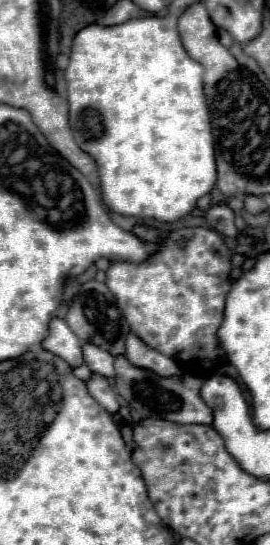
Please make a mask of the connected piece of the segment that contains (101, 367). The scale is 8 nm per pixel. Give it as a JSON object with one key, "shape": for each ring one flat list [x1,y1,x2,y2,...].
{"shape":[[84,343,82,345,82,355,84,363,90,367,92,373,100,373,104,377,114,377,114,359,108,351,94,343]]}

